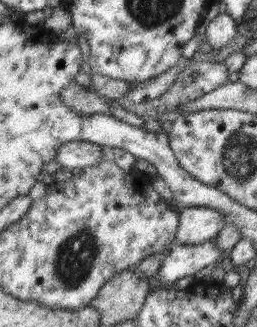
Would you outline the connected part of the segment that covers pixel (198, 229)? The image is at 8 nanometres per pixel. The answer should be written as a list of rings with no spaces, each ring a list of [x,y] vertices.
[[[184,207],[178,214],[176,241],[179,244],[200,244],[216,237],[225,227],[225,216],[219,210]]]

